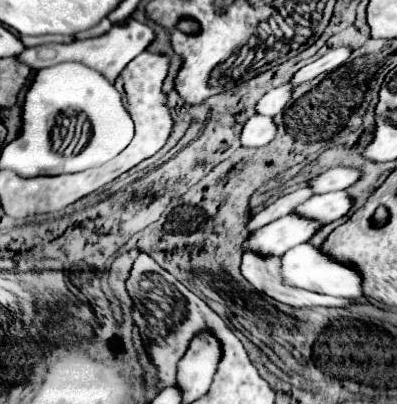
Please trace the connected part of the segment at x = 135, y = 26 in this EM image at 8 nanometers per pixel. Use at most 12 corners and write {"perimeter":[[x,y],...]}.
{"perimeter":[[133,18],[109,34],[27,48],[17,58],[41,70],[83,62],[111,82],[155,40]]}

